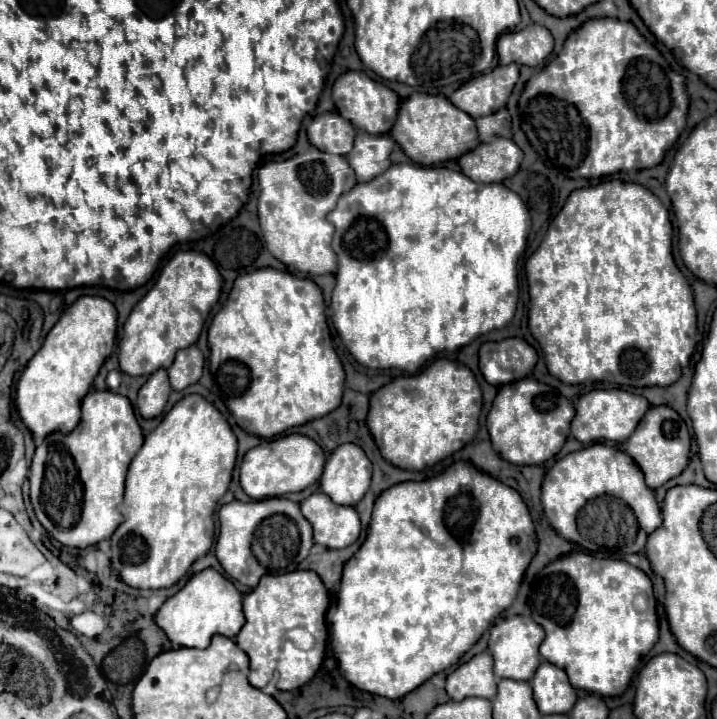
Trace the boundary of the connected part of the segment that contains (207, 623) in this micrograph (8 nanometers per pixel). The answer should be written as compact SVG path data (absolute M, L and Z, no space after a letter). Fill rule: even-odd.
M206 568L194 574L182 590L168 598L156 612L156 624L166 632L172 644L188 648L206 648L214 634L234 638L246 618L242 614L242 594L236 586L214 568Z

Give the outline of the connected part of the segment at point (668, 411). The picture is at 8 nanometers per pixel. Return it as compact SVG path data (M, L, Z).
M652 406L642 422L638 424L636 432L626 440L626 454L640 466L640 470L644 472L646 484L650 488L658 488L664 482L668 482L670 478L678 476L690 460L690 434L688 428L684 424L684 420L680 418L680 414L670 408L670 406Z

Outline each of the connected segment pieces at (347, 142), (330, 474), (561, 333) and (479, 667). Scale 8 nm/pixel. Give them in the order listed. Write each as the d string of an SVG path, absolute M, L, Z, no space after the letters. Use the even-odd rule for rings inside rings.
M336 110L318 114L308 124L310 144L314 144L318 150L326 150L328 154L346 156L354 146L354 136L356 128Z
M356 444L338 446L324 464L320 488L334 504L356 506L370 486L372 464Z
M606 180L596 186L574 190L564 208L548 226L548 232L538 246L538 250L526 262L526 278L528 288L532 290L532 304L528 310L528 328L532 336L540 342L540 348L546 356L546 366L552 376L566 384L580 384L584 380L590 382L610 382L616 386L670 386L682 376L682 368L688 366L692 350L694 350L694 336L696 336L696 306L694 294L688 286L684 274L678 270L674 256L672 256L672 224L670 214L664 204L642 184L636 182L622 182L622 180Z
M480 652L458 670L448 674L446 692L452 700L464 700L468 696L494 698L496 696L496 676L492 672L490 652Z

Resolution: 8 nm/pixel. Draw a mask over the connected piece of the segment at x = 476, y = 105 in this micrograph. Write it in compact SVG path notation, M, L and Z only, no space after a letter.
M518 64L496 66L492 72L480 74L470 82L462 84L452 96L450 102L470 114L472 118L488 116L506 106L506 100L518 82Z

